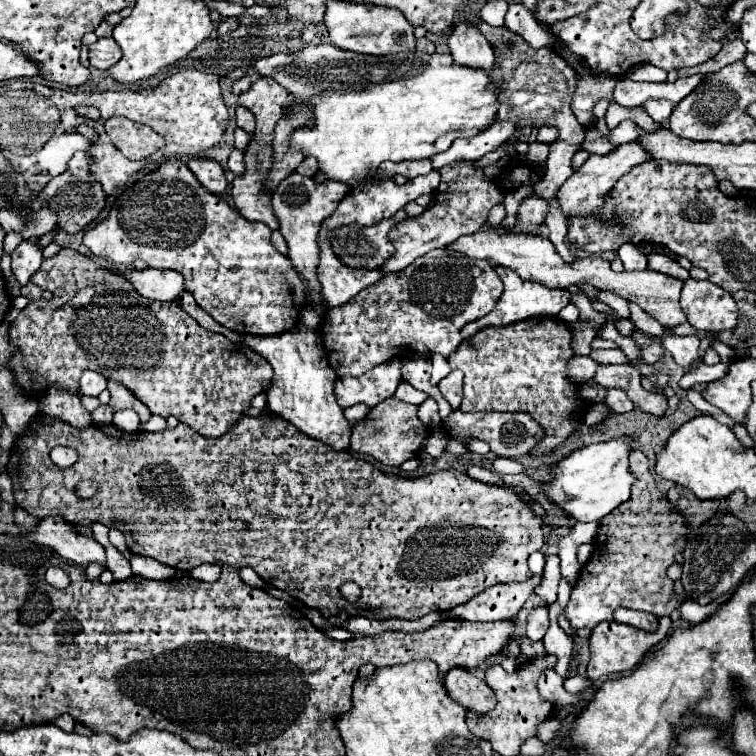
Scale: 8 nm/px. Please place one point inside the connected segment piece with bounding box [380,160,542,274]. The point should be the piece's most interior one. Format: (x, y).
(465, 196)

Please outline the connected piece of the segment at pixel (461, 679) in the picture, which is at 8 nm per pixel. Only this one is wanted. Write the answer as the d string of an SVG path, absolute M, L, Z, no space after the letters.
M454 668L444 678L448 694L458 700L466 710L476 710L480 714L494 708L494 692L488 688L484 680L474 676L470 670Z

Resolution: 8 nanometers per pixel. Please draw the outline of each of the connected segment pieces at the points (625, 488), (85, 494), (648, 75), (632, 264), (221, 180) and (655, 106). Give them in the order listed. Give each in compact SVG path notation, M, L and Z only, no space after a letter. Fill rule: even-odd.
M618 438L574 450L552 466L554 478L544 484L544 496L566 516L578 522L598 522L616 506L630 500L634 476L628 472L628 454L634 446L636 442L632 438Z
M82 480L76 484L76 494L78 494L78 498L88 500L96 494L96 488L98 488L98 484L94 480Z
M646 64L646 66L636 66L636 68L628 74L628 78L636 80L636 82L666 82L666 76L668 76L666 70L660 70L660 68L650 66L650 64Z
M624 244L624 246L618 250L618 256L620 256L620 260L624 262L624 270L626 270L626 272L646 270L646 268L648 268L646 256L640 254L634 244Z
M190 158L188 168L196 174L196 178L202 182L202 186L208 192L224 192L228 182L224 176L224 168L210 158Z
M652 98L650 102L646 100L646 106L642 106L656 122L666 122L668 118L670 118L670 114L672 114L672 110L674 110L674 104L670 102L670 100L656 100L656 98Z

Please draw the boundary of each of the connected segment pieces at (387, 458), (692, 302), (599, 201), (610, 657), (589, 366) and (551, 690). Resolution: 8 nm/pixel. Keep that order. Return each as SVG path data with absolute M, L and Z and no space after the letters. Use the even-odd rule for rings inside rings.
M388 398L386 402L380 402L376 408L368 412L366 422L358 422L352 428L350 450L368 454L386 466L400 466L402 462L416 458L422 448L422 442L428 436L428 428L418 420L416 412L418 412L418 406L400 402L396 398Z
M688 278L680 294L680 306L696 330L722 332L738 320L738 308L732 296L708 280Z
M628 142L618 146L614 152L606 154L606 156L596 156L592 154L578 172L574 172L562 186L562 190L558 192L558 204L564 210L564 214L570 216L582 216L582 214L590 214L594 208L604 204L604 194L610 192L614 188L614 184L628 174L634 166L652 160L652 156L640 146L640 142Z
M668 616L660 618L660 626L654 632L630 628L630 626L618 624L618 622L602 622L602 624L598 624L592 630L592 636L590 636L590 662L588 662L588 668L586 668L586 676L590 680L600 680L602 676L632 670L642 660L642 656L646 652L650 652L660 640L666 638L670 624L672 624L672 620Z
M572 356L568 362L568 372L574 382L588 382L596 376L598 364L590 356Z
M546 670L538 682L538 690L540 694L550 700L554 706L566 706L566 704L574 704L578 706L580 710L586 708L586 700L576 696L576 694L570 694L564 690L564 678L558 676L554 670Z

